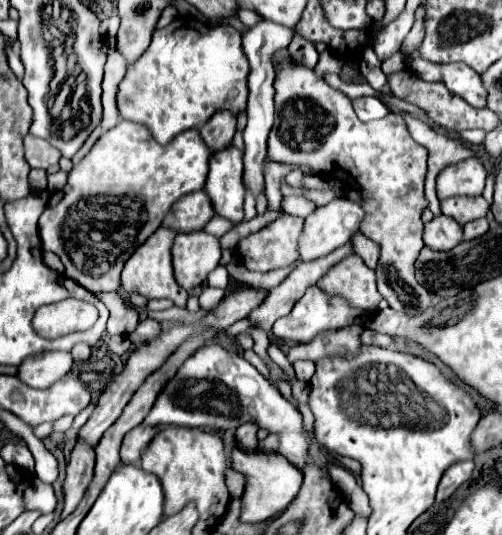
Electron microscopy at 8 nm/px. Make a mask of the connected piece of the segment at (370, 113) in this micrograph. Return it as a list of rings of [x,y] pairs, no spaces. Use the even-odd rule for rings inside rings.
[[[356,97],[352,101],[354,111],[358,115],[360,121],[374,121],[374,119],[382,119],[388,115],[388,109],[382,105],[382,101],[378,97]]]

